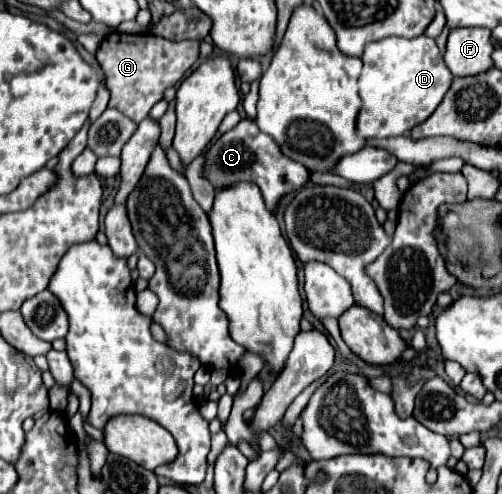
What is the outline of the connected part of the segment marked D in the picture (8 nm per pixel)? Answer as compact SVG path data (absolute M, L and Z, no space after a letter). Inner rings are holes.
M426 35L416 39L386 37L370 43L364 49L362 61L364 69L358 79L362 107L356 119L356 131L364 139L398 137L412 131L412 127L434 113L452 81L452 73L444 65L436 41Z

